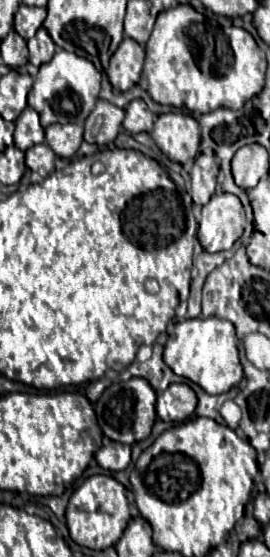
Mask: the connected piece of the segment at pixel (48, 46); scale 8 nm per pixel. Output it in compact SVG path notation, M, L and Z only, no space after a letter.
M40 28L36 32L36 36L28 40L28 50L30 50L30 62L34 66L40 66L40 64L52 60L54 52L56 52L56 44L52 42L50 34L44 28Z

